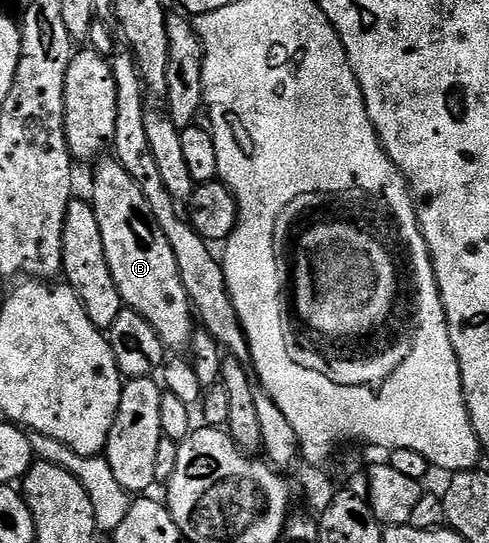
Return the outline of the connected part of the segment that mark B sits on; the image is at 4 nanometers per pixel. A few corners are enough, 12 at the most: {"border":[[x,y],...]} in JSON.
{"border":[[117,159],[90,202],[127,310],[187,348],[194,308],[174,249]]}

